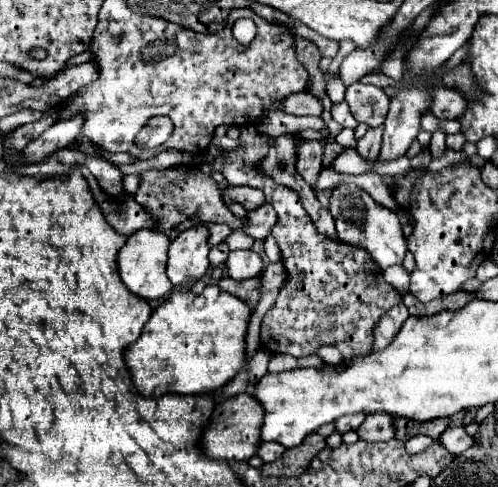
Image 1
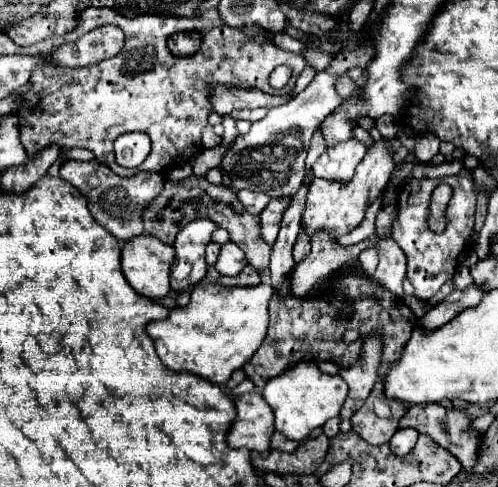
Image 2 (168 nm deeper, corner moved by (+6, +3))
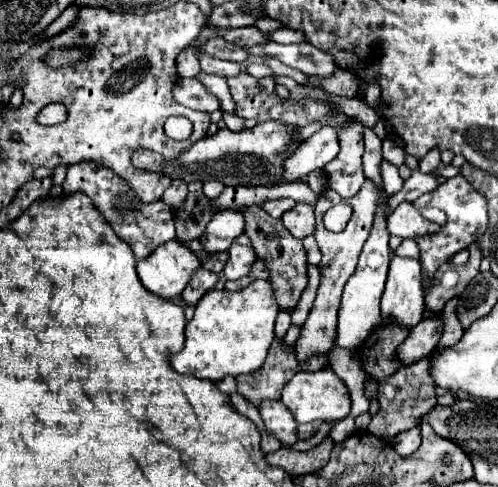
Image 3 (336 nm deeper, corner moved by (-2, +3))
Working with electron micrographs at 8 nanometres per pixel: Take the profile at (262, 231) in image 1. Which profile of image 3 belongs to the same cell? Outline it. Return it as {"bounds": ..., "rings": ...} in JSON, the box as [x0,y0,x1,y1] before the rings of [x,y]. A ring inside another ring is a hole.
{"bounds":[282,204,316,238],"rings":[[[296,204],[296,208],[292,208],[290,212],[284,214],[282,224],[296,238],[306,238],[306,236],[314,234],[314,230],[316,230],[314,206],[310,206],[310,204]]]}

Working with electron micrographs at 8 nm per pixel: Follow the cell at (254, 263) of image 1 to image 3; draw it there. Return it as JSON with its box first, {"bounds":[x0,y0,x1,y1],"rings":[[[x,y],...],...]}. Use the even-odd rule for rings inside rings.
{"bounds":[224,244,256,280],"rings":[[[232,244],[232,248],[228,250],[228,260],[224,264],[224,276],[228,280],[238,280],[250,272],[254,262],[256,262],[256,254],[252,252],[252,246]]]}

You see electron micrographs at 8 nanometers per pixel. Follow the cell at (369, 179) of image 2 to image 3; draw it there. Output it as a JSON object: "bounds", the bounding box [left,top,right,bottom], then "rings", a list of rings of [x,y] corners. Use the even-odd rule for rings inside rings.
{"bounds":[294,180,378,362],"rings":[[[366,180],[362,184],[360,192],[348,200],[348,204],[352,206],[352,218],[348,222],[348,228],[340,234],[334,234],[334,232],[330,232],[322,226],[322,216],[330,206],[340,204],[340,202],[342,202],[342,198],[336,192],[326,190],[320,196],[318,204],[316,204],[316,234],[314,234],[314,238],[316,238],[316,242],[320,246],[320,252],[322,252],[322,260],[318,264],[318,268],[320,268],[320,286],[318,286],[318,294],[316,294],[314,306],[310,310],[310,316],[308,316],[306,324],[302,326],[300,336],[296,340],[294,350],[296,350],[296,360],[300,360],[300,362],[306,362],[308,358],[318,356],[318,354],[328,354],[336,344],[336,316],[338,316],[338,308],[340,308],[340,296],[344,292],[344,284],[348,282],[348,276],[352,276],[352,272],[356,268],[356,262],[358,262],[358,256],[362,252],[364,240],[368,238],[368,232],[370,232],[370,226],[372,226],[372,216],[374,216],[376,202],[378,202],[376,186],[370,180]]]}

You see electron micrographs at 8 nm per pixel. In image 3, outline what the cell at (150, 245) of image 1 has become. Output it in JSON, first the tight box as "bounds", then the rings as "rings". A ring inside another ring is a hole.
{"bounds":[138,240,200,298],"rings":[[[178,240],[156,248],[148,258],[138,260],[142,284],[162,298],[176,298],[186,288],[192,274],[200,268],[200,258]]]}

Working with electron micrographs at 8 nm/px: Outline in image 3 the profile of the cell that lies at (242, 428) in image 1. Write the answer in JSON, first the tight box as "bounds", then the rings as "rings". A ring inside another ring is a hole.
{"bounds":[260,400,298,444],"rings":[[[264,400],[260,406],[260,414],[268,426],[268,430],[282,442],[282,444],[294,444],[298,440],[296,436],[296,420],[288,408],[284,408],[282,402]]]}

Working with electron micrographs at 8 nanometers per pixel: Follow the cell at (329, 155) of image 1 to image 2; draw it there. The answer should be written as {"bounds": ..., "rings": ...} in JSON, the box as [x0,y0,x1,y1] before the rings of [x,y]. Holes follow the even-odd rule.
{"bounds":[314,140,366,180],"rings":[[[358,140],[340,142],[336,148],[328,148],[314,164],[314,176],[326,180],[350,180],[356,166],[366,154],[366,146]]]}

